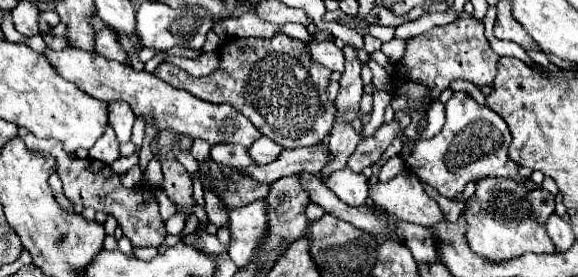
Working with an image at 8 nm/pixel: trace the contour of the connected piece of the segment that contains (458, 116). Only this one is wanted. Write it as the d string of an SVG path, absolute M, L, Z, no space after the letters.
M455 92L453 98L445 104L445 126L435 138L407 138L407 142L411 154L403 154L405 168L411 168L421 182L435 188L443 198L455 200L463 194L465 186L471 180L481 180L483 176L515 178L529 190L539 188L531 178L521 176L519 164L515 164L507 156L511 134L505 120L501 120L487 106L479 106L473 98L465 96L463 92Z

